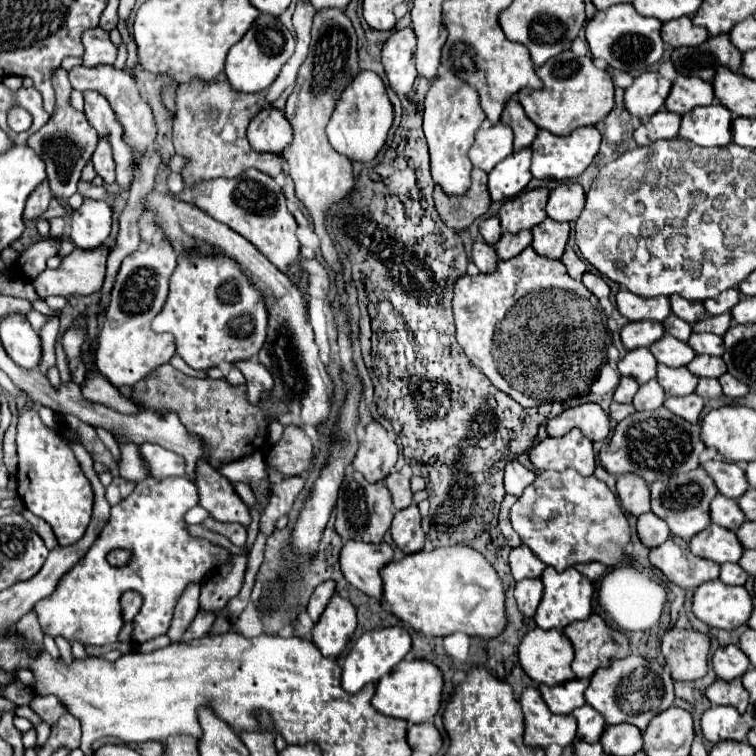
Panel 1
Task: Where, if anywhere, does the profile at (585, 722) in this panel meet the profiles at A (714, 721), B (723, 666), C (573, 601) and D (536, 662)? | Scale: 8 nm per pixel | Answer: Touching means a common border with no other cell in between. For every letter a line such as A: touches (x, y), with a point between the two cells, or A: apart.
A: apart
B: apart
C: apart
D: apart

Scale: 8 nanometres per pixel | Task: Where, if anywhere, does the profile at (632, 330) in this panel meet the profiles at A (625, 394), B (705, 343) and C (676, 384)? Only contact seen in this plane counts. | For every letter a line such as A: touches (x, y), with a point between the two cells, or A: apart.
A: apart
B: apart
C: apart

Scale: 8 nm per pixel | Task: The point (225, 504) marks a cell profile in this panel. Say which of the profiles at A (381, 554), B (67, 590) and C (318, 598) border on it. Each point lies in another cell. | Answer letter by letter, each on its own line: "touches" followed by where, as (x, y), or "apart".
A: apart
B: touches (197, 491)
C: apart

